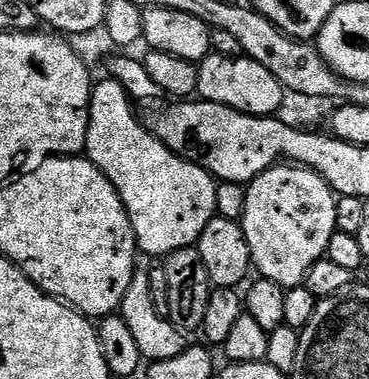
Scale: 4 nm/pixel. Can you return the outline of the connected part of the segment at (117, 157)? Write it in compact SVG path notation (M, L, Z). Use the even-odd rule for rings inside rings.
M112 78L98 79L89 98L89 129L87 130L88 140L85 143L84 155L91 161L100 172L105 173L105 177L111 181L113 188L119 194L119 198L123 202L123 206L129 215L129 221L133 227L133 233L137 239L137 247L142 253L145 252L149 256L158 256L164 258L170 256L175 250L180 248L192 248L200 240L203 230L217 216L217 185L218 181L209 175L206 168L200 164L190 164L188 160L184 160L181 156L176 156L167 145L155 139L145 128L144 123L139 122L139 116L133 113L135 108L134 101L130 100L128 94L125 93L125 87L119 81Z

